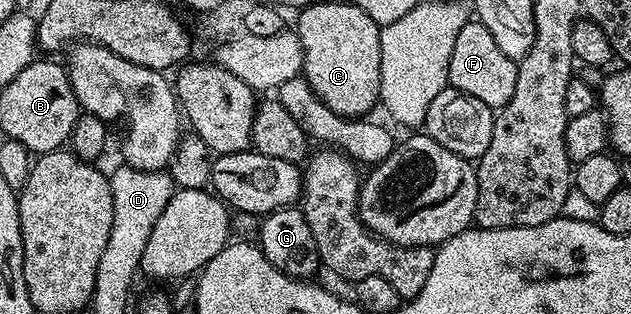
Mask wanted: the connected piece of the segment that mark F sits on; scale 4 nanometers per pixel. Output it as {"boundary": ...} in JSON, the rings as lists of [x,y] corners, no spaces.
{"boundary":[[[470,21],[463,25],[463,29],[459,29],[459,37],[455,37],[455,49],[451,49],[448,86],[471,93],[471,97],[483,101],[483,105],[500,109],[507,105],[507,101],[511,101],[515,93],[516,76],[517,63],[507,57],[503,49],[499,49],[487,25]]]}

